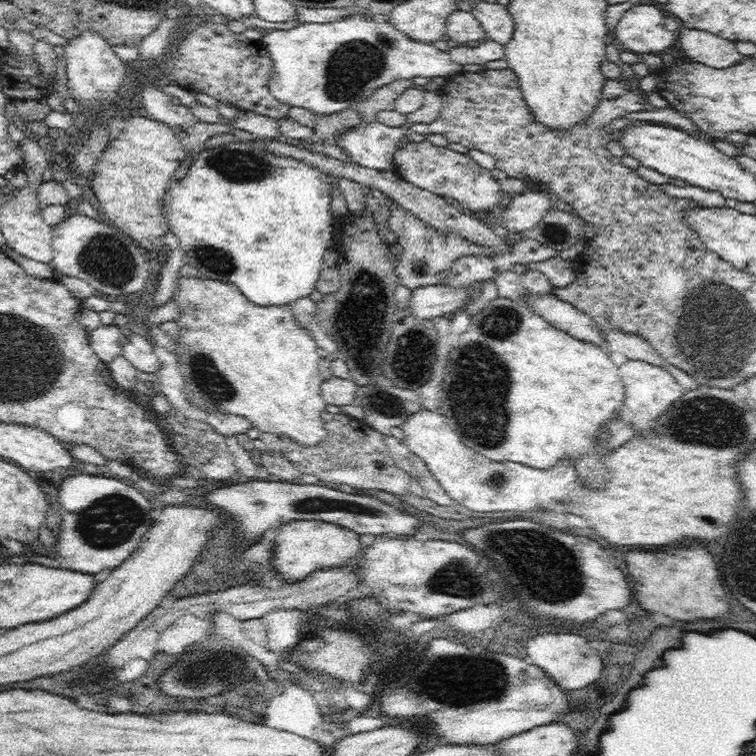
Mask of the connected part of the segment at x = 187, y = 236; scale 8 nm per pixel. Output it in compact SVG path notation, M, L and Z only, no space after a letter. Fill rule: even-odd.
M236 141L226 143L213 148L202 150L189 166L186 175L180 180L173 180L171 186L166 190L164 204L166 205L166 216L172 232L178 236L180 247L184 251L186 262L198 269L201 277L214 281L232 283L240 292L256 306L284 306L292 304L300 298L306 298L315 291L316 284L321 276L324 262L324 252L334 247L338 232L337 223L330 214L330 202L332 202L332 191L330 186L338 187L338 178L326 173L310 163L304 163L302 159L282 156L262 149L255 142Z

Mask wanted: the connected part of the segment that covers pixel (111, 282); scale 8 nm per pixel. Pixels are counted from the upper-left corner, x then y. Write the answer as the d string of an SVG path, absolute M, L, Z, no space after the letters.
M75 215L54 227L52 263L66 277L80 278L103 294L122 298L140 292L146 286L152 265L141 248L130 236L107 221L98 222Z

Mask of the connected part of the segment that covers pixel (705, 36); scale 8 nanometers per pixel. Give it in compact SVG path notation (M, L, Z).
M684 28L680 30L678 48L684 51L690 61L708 68L728 69L742 58L736 43L707 30Z

